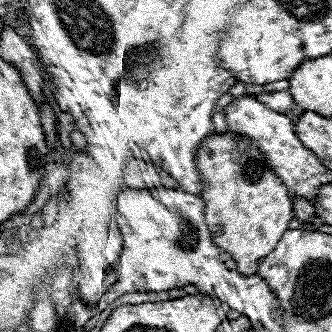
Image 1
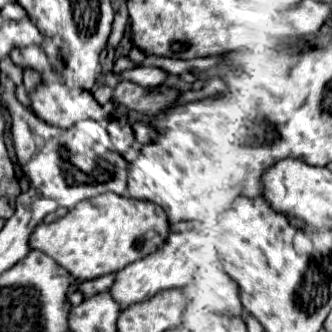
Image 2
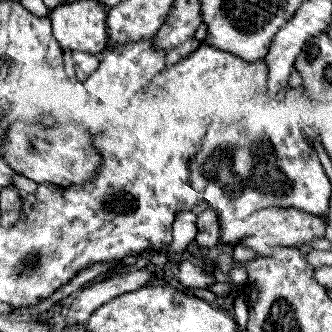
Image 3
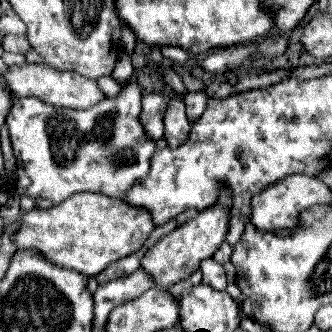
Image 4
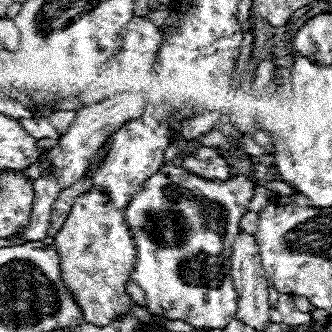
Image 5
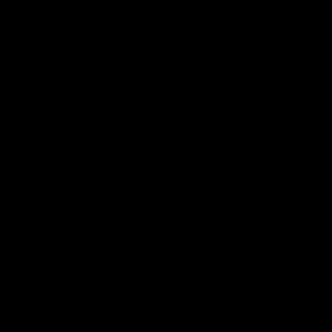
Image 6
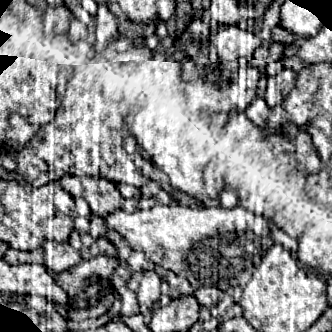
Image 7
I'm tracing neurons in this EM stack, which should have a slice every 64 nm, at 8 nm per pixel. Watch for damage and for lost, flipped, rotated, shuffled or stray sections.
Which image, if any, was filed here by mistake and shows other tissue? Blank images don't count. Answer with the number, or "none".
7

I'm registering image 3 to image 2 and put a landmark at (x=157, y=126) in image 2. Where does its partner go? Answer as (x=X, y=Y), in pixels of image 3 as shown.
(x=182, y=228)

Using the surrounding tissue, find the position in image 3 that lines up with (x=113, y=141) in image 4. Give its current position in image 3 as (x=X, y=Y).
(x=219, y=189)

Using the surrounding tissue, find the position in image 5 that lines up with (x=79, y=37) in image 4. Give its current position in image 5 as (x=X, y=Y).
(x=290, y=239)

